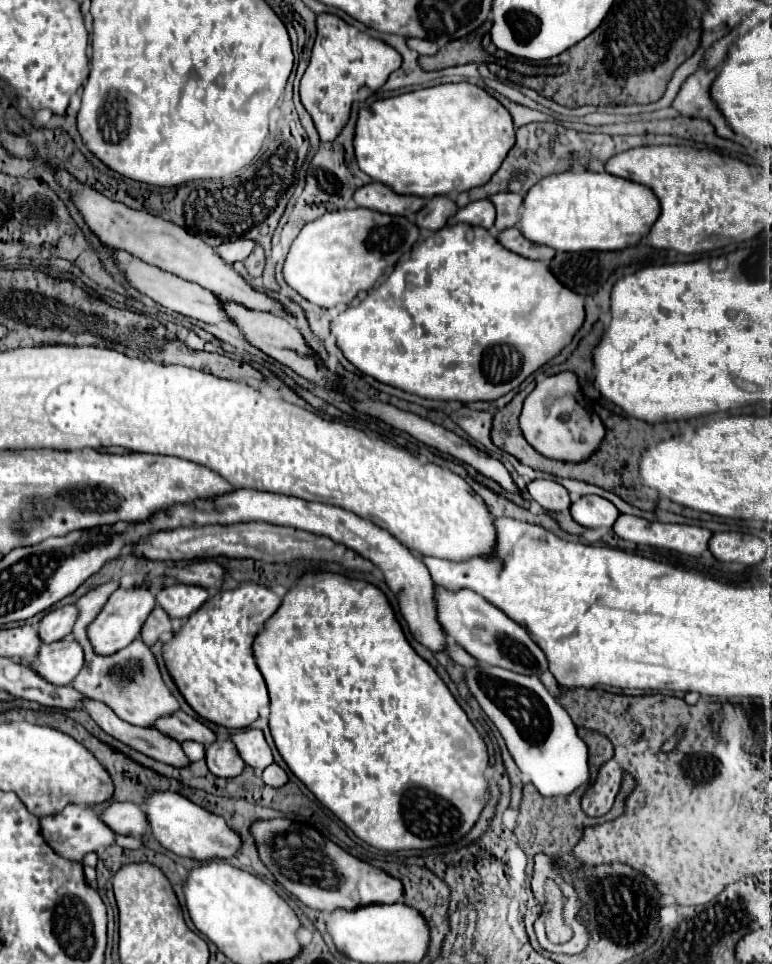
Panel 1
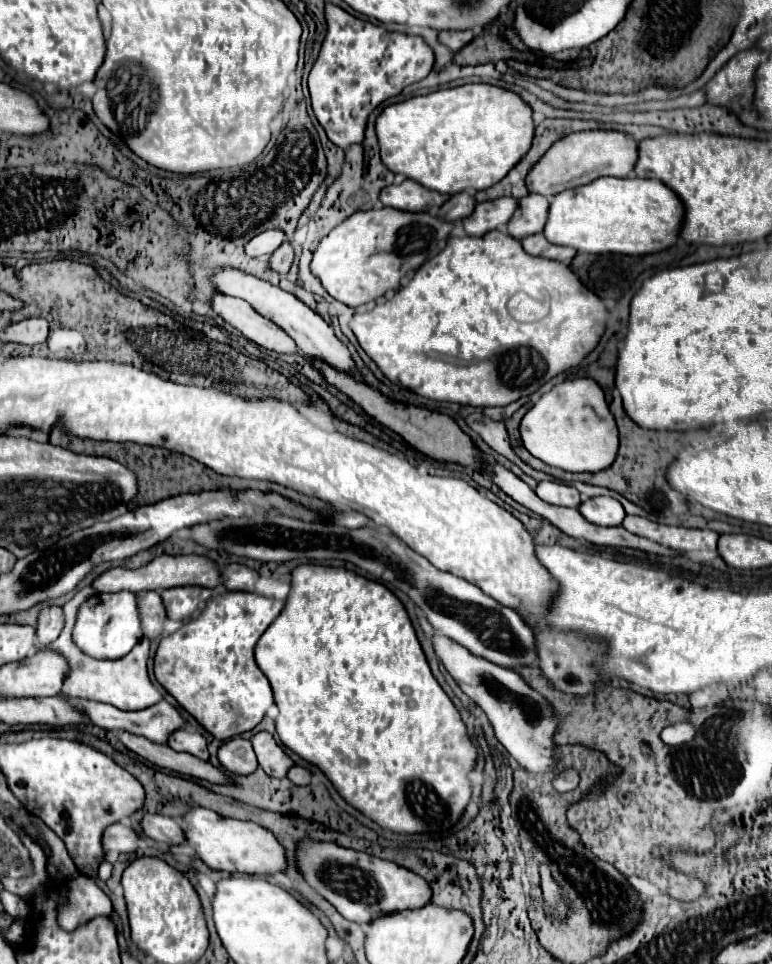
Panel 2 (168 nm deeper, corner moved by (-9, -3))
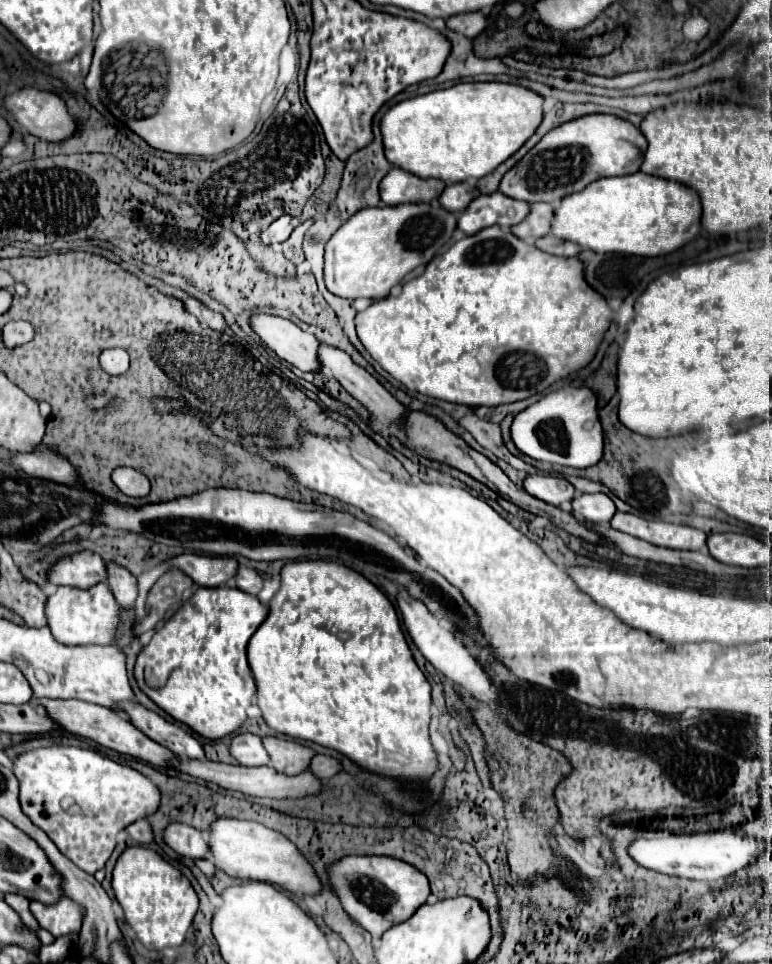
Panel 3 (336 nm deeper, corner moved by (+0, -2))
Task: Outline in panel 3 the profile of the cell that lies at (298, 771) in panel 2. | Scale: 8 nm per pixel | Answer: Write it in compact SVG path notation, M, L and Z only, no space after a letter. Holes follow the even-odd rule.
M319 754L319 756L315 756L313 762L311 762L311 772L317 774L319 778L329 780L329 778L333 778L337 772L341 772L341 762L339 762L337 758L333 758L333 756L323 756L323 754Z

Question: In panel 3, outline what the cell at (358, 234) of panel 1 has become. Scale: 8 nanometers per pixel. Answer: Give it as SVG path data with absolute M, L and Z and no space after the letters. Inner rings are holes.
M427 202L417 204L397 204L397 206L375 206L357 212L325 246L325 284L341 298L375 298L381 300L389 296L391 288L397 286L411 270L429 264L435 254L439 254L451 240L457 228L457 216L445 208L433 208Z

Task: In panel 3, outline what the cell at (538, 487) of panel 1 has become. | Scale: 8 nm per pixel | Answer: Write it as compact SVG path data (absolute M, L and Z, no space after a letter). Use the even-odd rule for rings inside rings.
M533 474L533 476L525 478L523 488L531 496L535 496L547 504L553 504L553 506L561 506L563 502L571 502L575 496L573 484L569 484L565 478L559 478L559 476Z

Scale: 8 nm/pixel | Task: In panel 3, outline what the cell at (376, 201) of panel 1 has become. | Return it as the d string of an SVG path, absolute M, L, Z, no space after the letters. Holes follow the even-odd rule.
M393 168L379 186L381 200L389 206L405 202L431 202L441 196L445 182L439 178L419 178L407 170Z

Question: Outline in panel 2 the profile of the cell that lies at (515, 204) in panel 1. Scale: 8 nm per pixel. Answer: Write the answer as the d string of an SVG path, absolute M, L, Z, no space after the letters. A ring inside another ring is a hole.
M530 193L518 199L518 209L508 221L508 235L514 235L514 239L520 241L526 235L542 233L548 215L548 205L548 199L538 193Z

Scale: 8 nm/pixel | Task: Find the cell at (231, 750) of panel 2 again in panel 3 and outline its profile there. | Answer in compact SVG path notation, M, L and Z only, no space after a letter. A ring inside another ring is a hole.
M239 734L231 742L231 754L243 766L263 766L269 764L269 754L261 742L261 736Z

